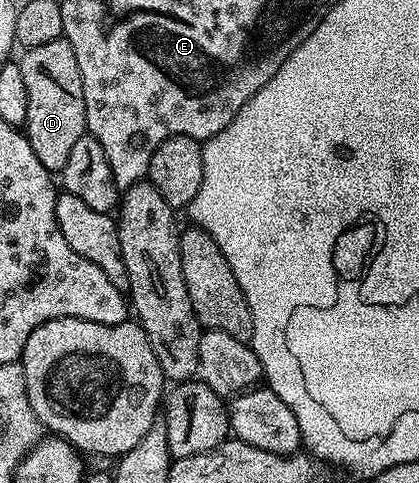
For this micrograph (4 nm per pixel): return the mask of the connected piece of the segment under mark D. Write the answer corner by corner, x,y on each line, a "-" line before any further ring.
64,37
23,50
21,56
18,64
25,80
25,92
29,95
25,123
27,139
37,160
41,160
47,170
61,172
69,161
73,144
87,133
85,92
81,84
81,68
77,68
77,56

